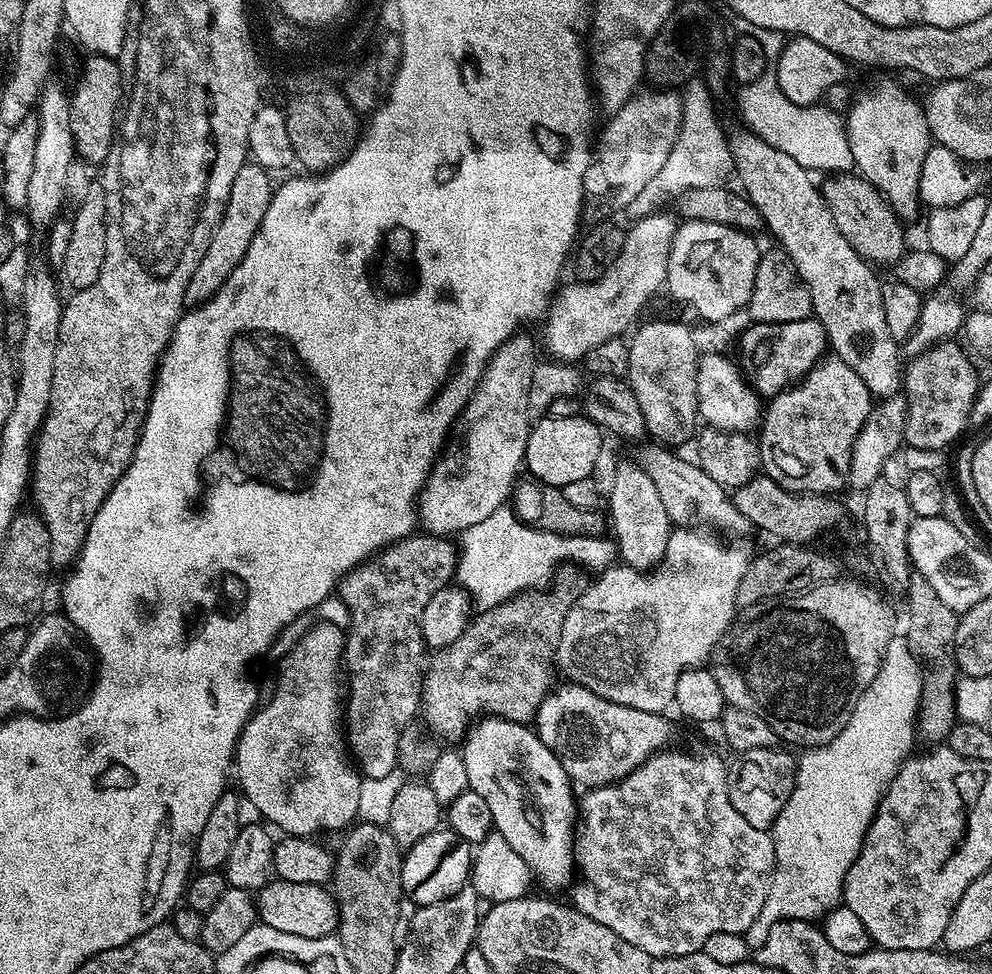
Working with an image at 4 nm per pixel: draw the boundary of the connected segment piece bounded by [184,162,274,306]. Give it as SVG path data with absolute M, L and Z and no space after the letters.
M246 162L242 170L238 170L234 186L230 186L230 198L222 218L210 238L210 246L206 246L206 254L202 254L202 262L198 262L198 267L190 277L190 286L186 286L185 305L199 306L210 299L223 286L226 278L230 278L238 262L246 258L246 250L250 250L250 242L254 242L254 234L258 234L262 218L266 218L266 206L270 206L272 201L274 183L271 178L270 172L255 162Z

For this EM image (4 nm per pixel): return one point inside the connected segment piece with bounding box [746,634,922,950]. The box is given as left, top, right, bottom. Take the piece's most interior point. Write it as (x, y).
(817, 835)

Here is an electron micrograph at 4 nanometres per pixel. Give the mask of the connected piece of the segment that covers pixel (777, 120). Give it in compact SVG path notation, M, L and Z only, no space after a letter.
M772 68L764 71L753 84L743 85L740 92L740 114L746 122L745 127L768 145L789 154L810 172L826 170L828 174L839 174L853 169L848 129L841 113L824 108L822 104L800 106L790 103L780 90Z

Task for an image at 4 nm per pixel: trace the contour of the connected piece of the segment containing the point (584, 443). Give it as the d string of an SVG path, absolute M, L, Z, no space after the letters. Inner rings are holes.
M545 415L531 425L524 462L531 479L551 487L564 488L567 483L586 479L593 475L600 460L600 436L602 429L587 416L554 418Z

